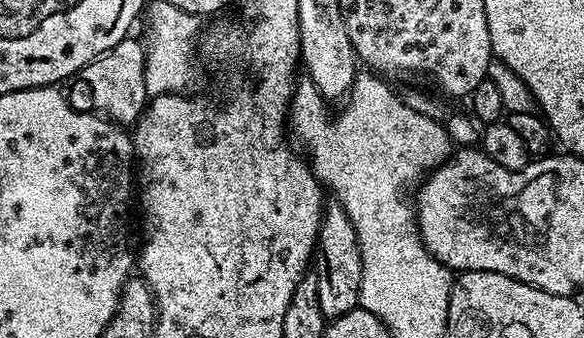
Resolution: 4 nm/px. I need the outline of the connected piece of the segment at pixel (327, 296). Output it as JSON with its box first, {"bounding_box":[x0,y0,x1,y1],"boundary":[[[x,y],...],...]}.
{"bounding_box":[313,203,361,319],"boundary":[[[338,203],[328,204],[324,208],[323,222],[319,225],[317,260],[313,269],[317,273],[317,291],[324,318],[334,319],[359,308],[361,251],[357,245],[355,223],[346,209]]]}

